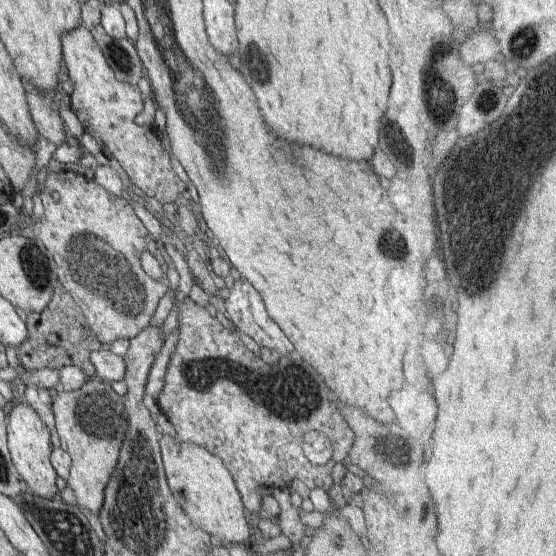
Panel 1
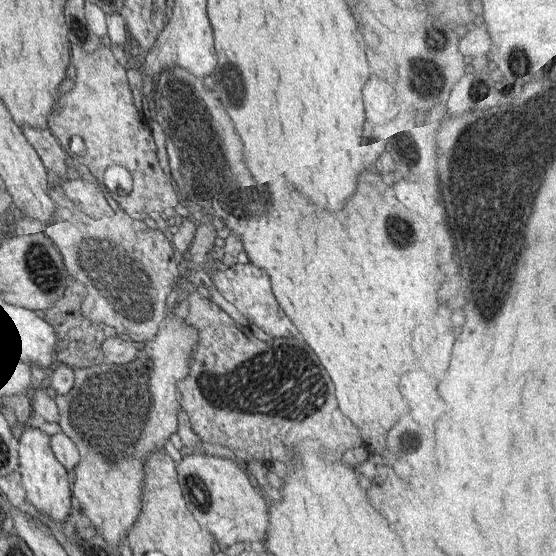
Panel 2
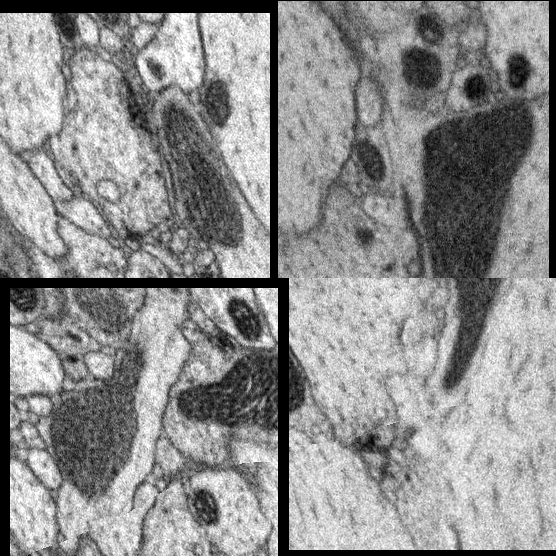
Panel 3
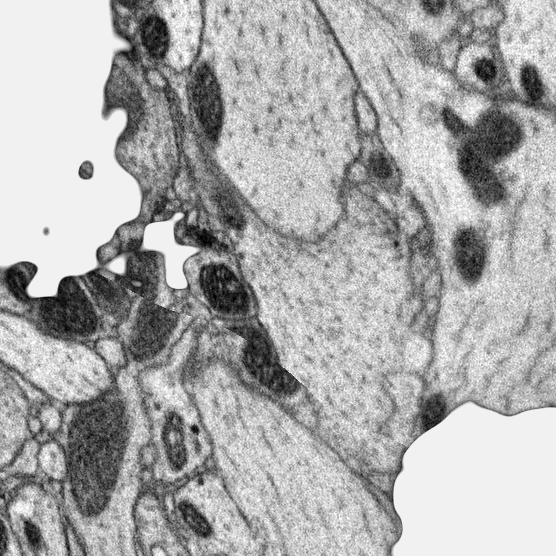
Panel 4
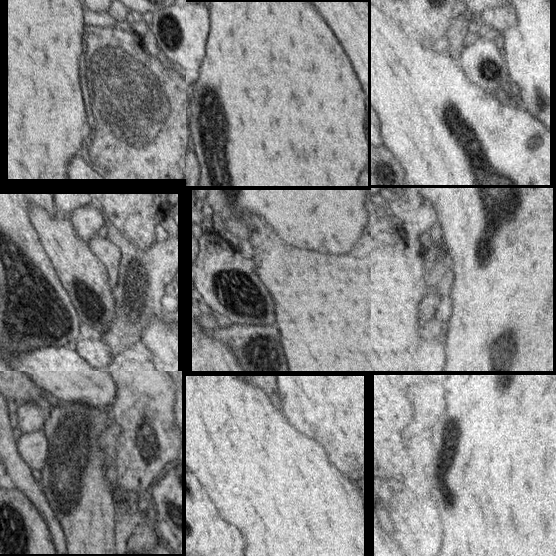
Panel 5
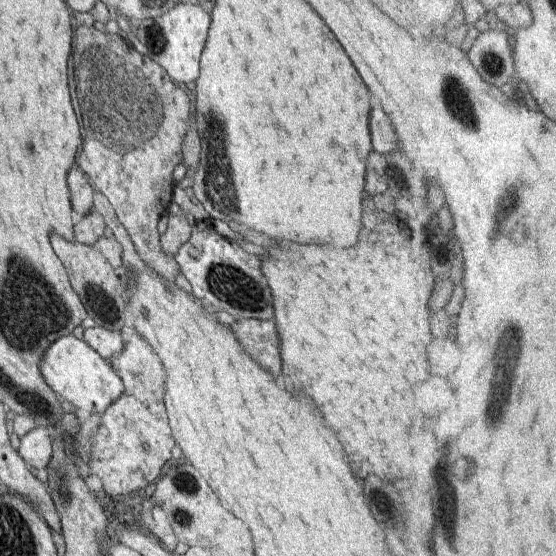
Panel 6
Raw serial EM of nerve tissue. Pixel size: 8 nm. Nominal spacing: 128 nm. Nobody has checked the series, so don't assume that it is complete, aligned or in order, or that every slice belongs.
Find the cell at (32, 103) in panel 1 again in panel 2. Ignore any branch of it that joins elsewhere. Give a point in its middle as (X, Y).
(53, 154)

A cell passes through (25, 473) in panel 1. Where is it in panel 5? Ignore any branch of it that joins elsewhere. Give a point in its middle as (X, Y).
(23, 540)

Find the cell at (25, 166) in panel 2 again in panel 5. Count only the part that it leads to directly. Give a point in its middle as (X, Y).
(84, 276)

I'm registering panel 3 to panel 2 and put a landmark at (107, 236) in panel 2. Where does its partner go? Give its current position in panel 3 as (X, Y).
(75, 258)

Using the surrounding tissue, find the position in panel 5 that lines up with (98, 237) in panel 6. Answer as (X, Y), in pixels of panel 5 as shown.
(91, 246)

